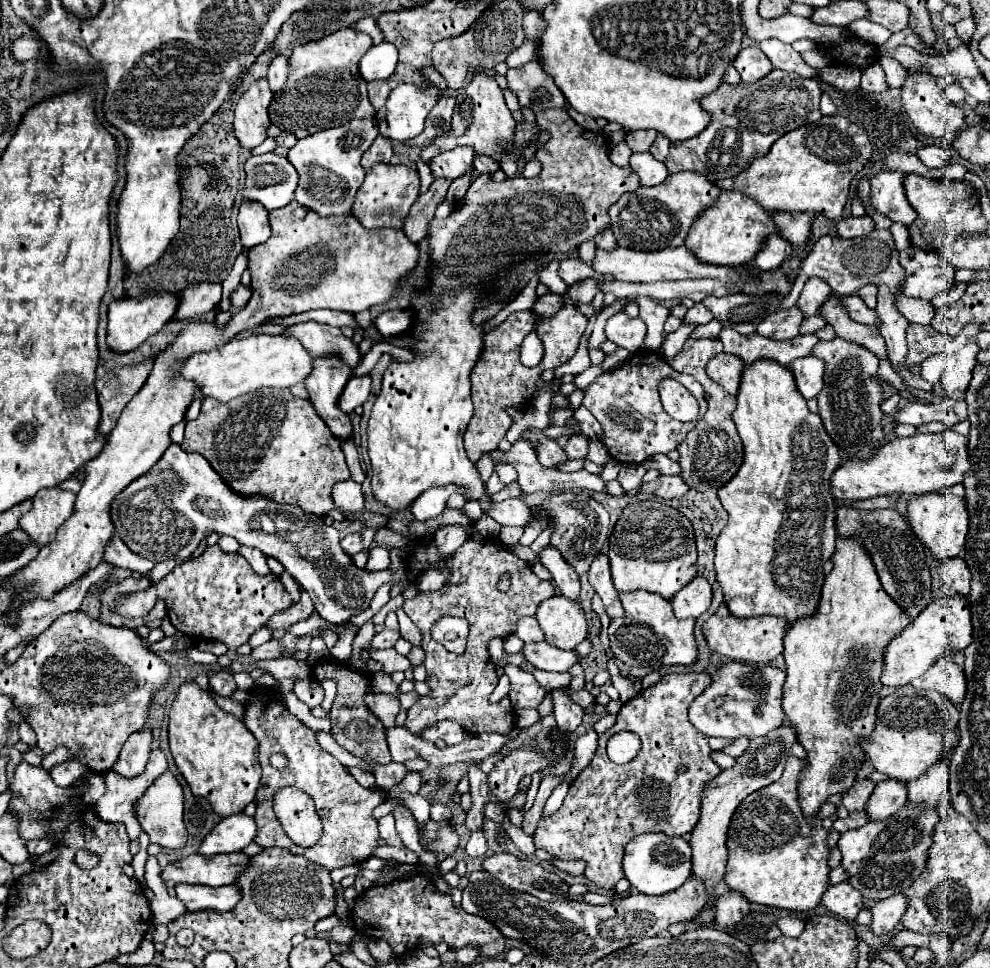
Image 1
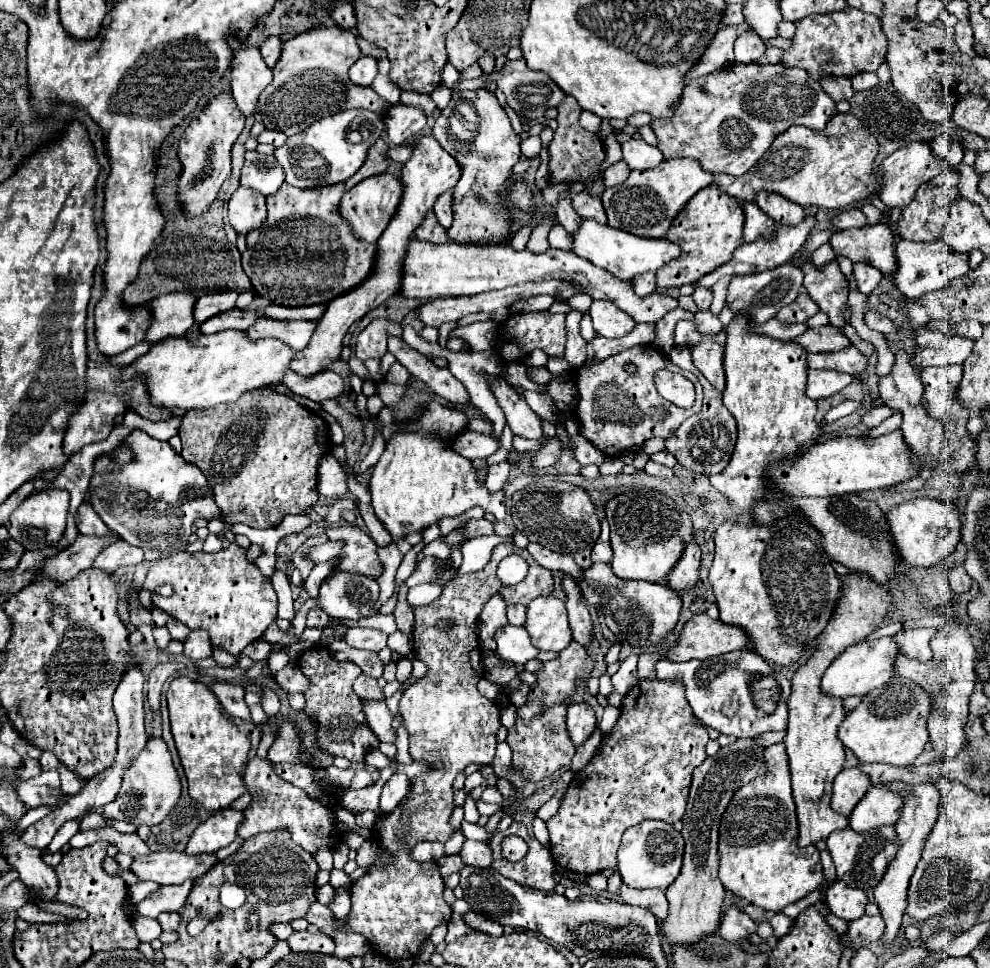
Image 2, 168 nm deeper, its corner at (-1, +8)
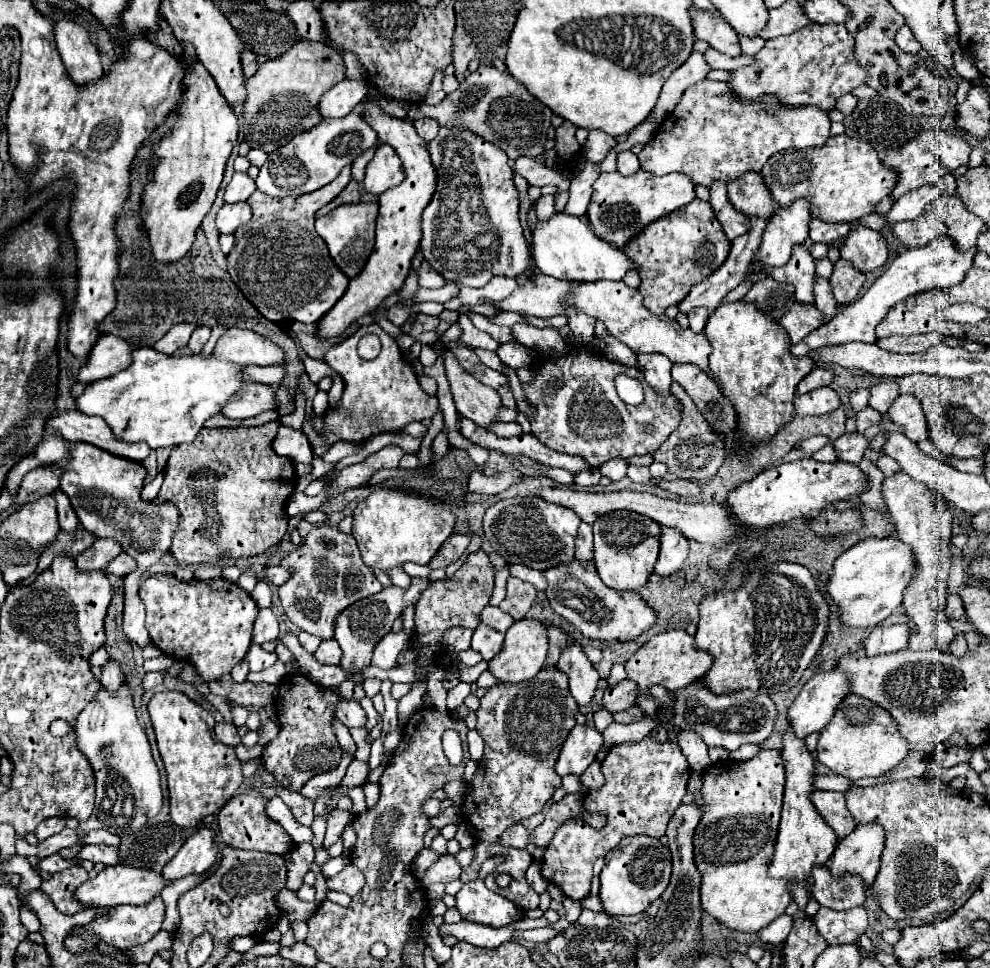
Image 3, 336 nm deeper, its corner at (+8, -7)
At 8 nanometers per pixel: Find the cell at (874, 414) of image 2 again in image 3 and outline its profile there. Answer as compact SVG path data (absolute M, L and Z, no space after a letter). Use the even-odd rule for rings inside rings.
M859 432L843 434L841 438L837 438L833 442L833 446L835 446L837 454L839 454L839 460L841 462L851 462L851 464L859 464L861 462L867 444L869 444L869 440Z

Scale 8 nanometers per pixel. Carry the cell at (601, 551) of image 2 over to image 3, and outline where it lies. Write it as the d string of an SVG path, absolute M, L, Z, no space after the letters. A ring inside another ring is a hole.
M579 524L577 530L577 540L575 540L575 556L577 560L591 560L593 558L593 534L591 534L591 524Z

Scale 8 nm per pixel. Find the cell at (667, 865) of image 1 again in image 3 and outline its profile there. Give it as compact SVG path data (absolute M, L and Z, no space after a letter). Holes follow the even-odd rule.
M631 836L621 840L621 844L617 844L617 848L613 848L605 856L605 866L599 874L599 900L603 904L603 912L609 916L631 916L643 912L653 900L657 900L665 892L669 878L671 852L657 838Z

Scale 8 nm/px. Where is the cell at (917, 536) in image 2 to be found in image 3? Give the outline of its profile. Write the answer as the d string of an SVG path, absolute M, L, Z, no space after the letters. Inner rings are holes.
M865 538L845 550L833 562L827 594L837 604L839 622L845 628L871 628L893 614L903 602L903 590L915 572L913 552L897 538Z

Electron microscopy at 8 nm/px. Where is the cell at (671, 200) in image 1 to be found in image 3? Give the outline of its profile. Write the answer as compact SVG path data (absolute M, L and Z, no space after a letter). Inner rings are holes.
M639 170L637 174L625 178L619 172L601 172L593 184L593 196L587 208L587 218L591 222L591 228L601 240L617 248L623 248L647 224L689 204L693 198L695 198L695 184L685 174L672 172L654 176Z

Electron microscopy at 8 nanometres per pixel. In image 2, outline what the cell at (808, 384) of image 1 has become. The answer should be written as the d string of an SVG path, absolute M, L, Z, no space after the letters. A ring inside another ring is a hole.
M808 369L808 385L806 385L806 395L810 399L824 399L830 397L838 391L842 391L846 385L850 385L854 377L846 377L844 373L838 371L814 371Z

